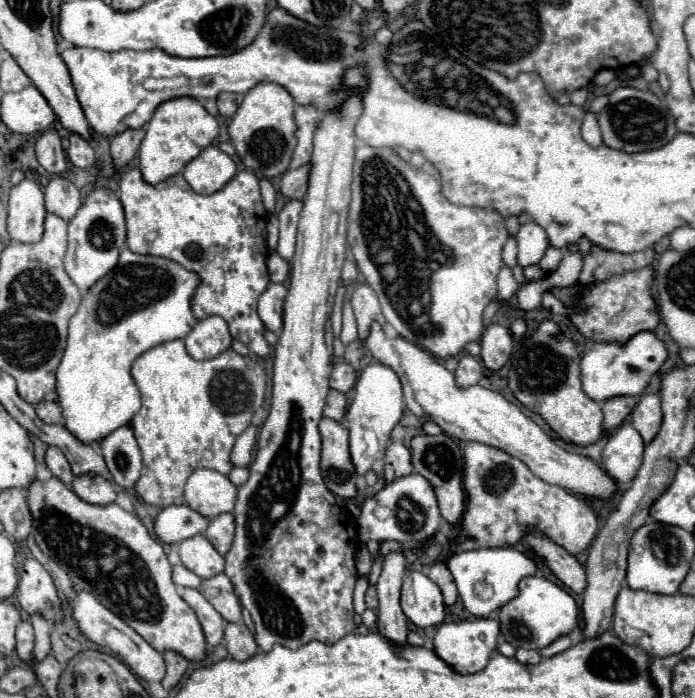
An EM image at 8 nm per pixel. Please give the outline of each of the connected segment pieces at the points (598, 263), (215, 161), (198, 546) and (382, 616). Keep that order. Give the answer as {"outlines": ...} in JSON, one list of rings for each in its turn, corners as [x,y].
{"outlines":[[[[592,245],[590,253],[584,257],[584,267],[580,273],[580,283],[590,285],[594,281],[604,281],[614,273],[626,273],[634,269],[642,269],[654,261],[654,247],[648,247],[638,253],[616,253],[612,249],[604,249]]],[[[210,145],[186,165],[182,175],[196,193],[210,195],[220,191],[236,175],[236,163],[224,151]]],[[[194,535],[180,543],[182,565],[194,571],[198,577],[208,579],[224,571],[224,557],[216,553],[212,543],[204,535]]],[[[390,551],[384,559],[384,567],[380,573],[380,579],[376,583],[378,589],[378,631],[398,643],[406,643],[408,633],[408,617],[404,617],[404,611],[400,607],[400,587],[402,579],[406,575],[406,557],[402,551]]]]}

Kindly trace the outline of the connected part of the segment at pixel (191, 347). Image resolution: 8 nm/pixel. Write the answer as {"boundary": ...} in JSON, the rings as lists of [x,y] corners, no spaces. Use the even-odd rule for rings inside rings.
{"boundary":[[[210,315],[194,325],[190,335],[184,339],[186,351],[194,359],[212,359],[226,351],[232,343],[232,335],[222,317]]]}

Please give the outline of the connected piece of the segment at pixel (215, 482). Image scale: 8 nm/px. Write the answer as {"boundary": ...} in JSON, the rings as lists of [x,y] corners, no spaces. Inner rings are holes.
{"boundary":[[[196,469],[186,481],[184,499],[188,507],[208,519],[214,519],[216,515],[234,509],[236,489],[238,487],[232,485],[226,475],[214,469]]]}

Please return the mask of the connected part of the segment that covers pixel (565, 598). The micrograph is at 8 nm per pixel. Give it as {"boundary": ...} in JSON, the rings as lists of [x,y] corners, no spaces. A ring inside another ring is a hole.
{"boundary":[[[524,577],[518,585],[518,595],[508,601],[504,607],[500,607],[498,613],[500,621],[500,633],[502,637],[512,643],[514,647],[524,649],[542,649],[550,645],[554,639],[568,635],[578,621],[578,607],[572,595],[568,595],[564,589],[560,589],[556,583],[544,579],[544,577]]]}

